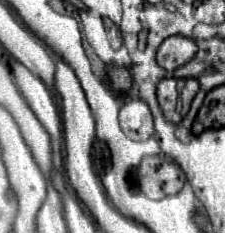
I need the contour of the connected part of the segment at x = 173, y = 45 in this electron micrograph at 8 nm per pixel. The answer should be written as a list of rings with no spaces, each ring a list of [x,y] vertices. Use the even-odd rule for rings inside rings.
[[[169,37],[165,39],[159,49],[157,49],[157,63],[167,69],[167,71],[175,71],[177,67],[185,65],[187,61],[191,61],[197,53],[197,45],[193,39],[189,37]]]

